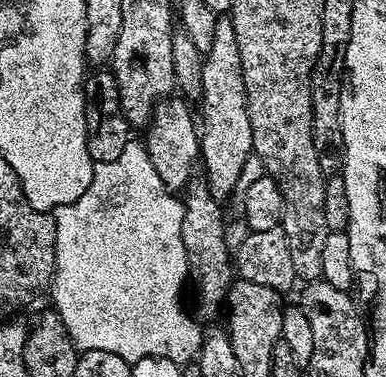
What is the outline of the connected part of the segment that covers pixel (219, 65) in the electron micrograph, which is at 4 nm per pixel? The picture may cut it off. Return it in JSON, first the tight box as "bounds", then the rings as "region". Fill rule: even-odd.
{"bounds":[201,16,253,203],"region":[[[220,16],[213,27],[213,43],[203,57],[201,91],[201,171],[207,179],[213,199],[223,203],[231,192],[239,189],[241,171],[253,155],[253,127],[249,127],[249,107],[245,95],[245,79],[241,71],[241,50],[237,48],[237,34],[233,31],[230,16]]]}

